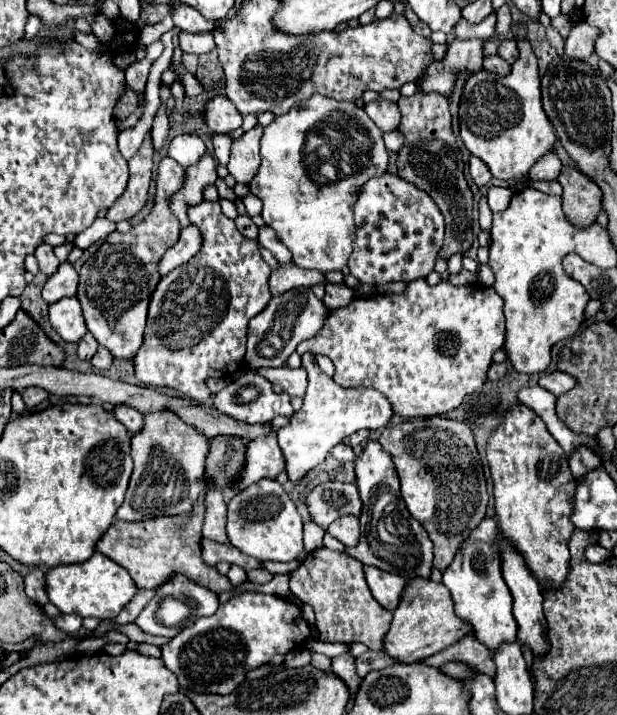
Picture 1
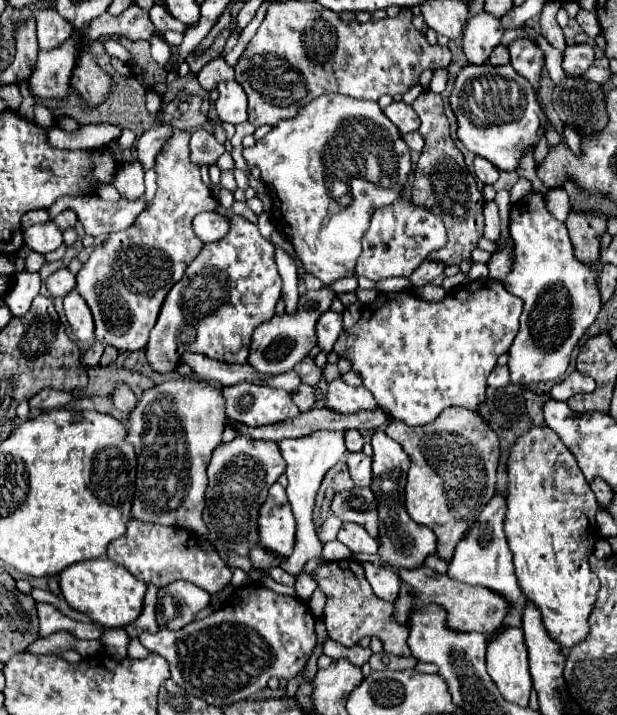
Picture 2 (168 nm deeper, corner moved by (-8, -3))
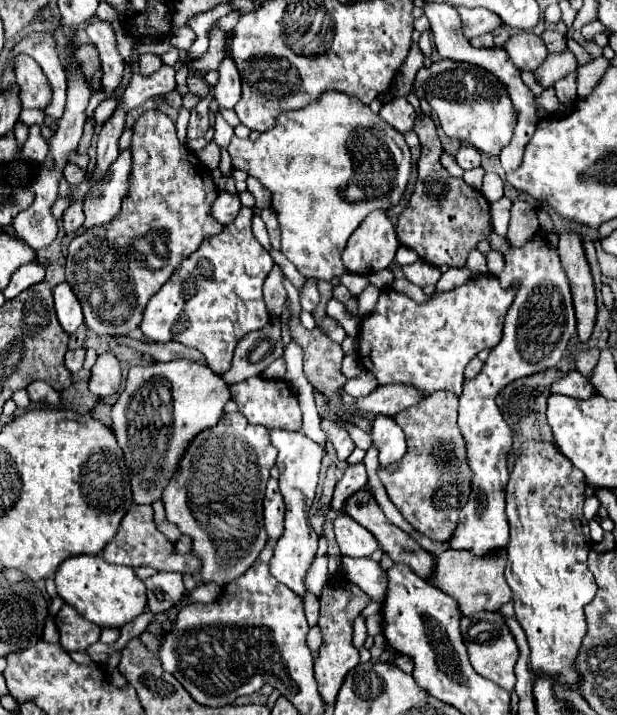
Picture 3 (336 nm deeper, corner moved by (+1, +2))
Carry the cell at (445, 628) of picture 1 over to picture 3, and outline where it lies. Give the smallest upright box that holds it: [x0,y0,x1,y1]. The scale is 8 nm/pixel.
[431,550,511,614]

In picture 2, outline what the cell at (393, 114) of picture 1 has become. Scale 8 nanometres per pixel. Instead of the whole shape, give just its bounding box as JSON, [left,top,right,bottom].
[384,101,420,133]

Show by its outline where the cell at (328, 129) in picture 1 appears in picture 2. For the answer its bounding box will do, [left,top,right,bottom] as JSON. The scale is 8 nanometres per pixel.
[244,95,410,285]

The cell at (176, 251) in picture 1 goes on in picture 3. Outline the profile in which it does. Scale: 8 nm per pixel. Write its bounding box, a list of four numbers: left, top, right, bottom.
[213,190,241,224]

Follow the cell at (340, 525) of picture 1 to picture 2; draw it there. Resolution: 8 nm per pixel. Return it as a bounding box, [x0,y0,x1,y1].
[338,523,378,553]

